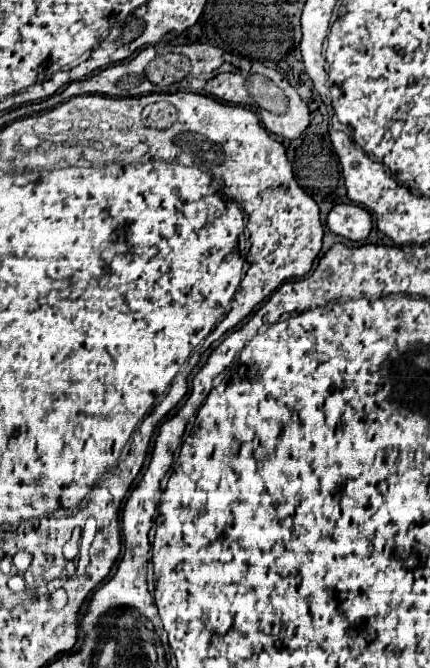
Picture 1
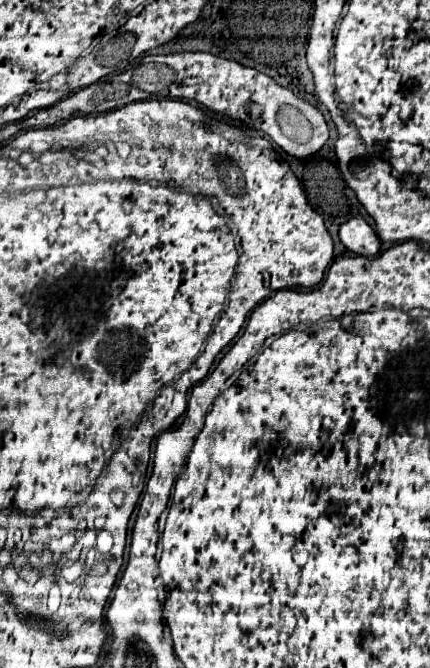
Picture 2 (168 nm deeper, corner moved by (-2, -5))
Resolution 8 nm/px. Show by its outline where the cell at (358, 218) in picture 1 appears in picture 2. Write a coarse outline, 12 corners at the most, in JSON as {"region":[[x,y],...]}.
{"region":[[361,217],[343,223],[349,251],[373,257],[381,249],[375,229]]}

